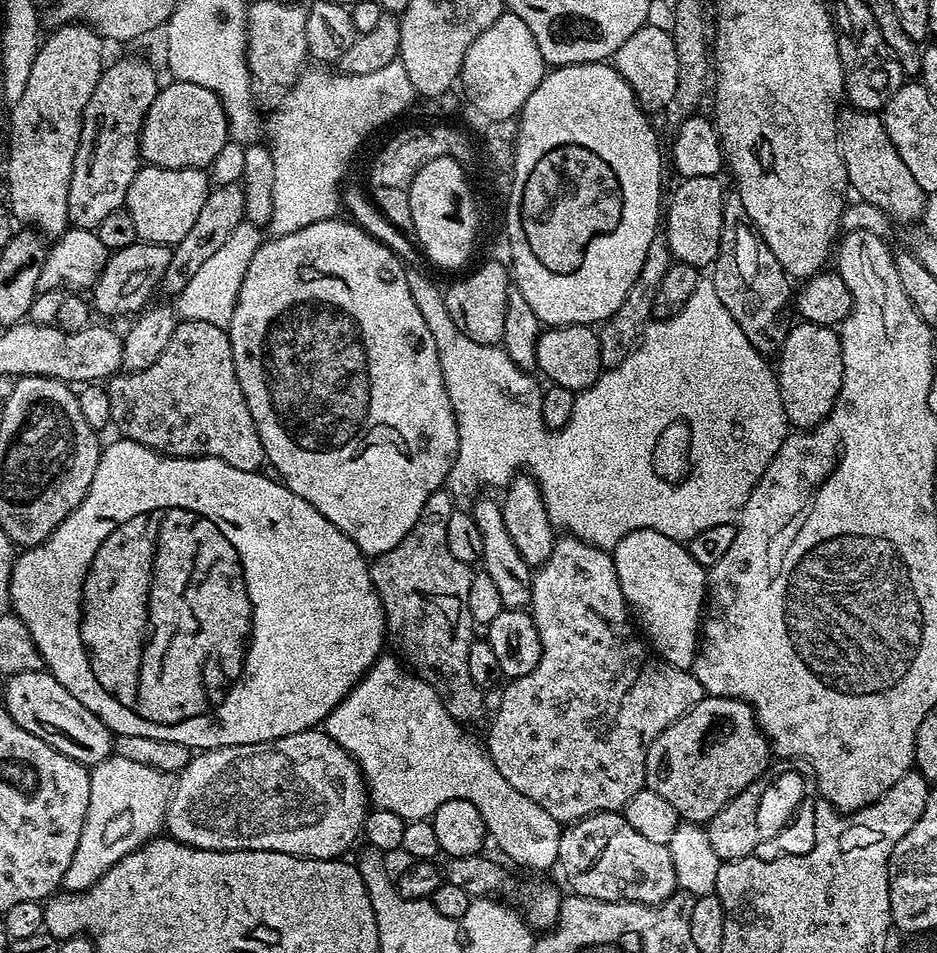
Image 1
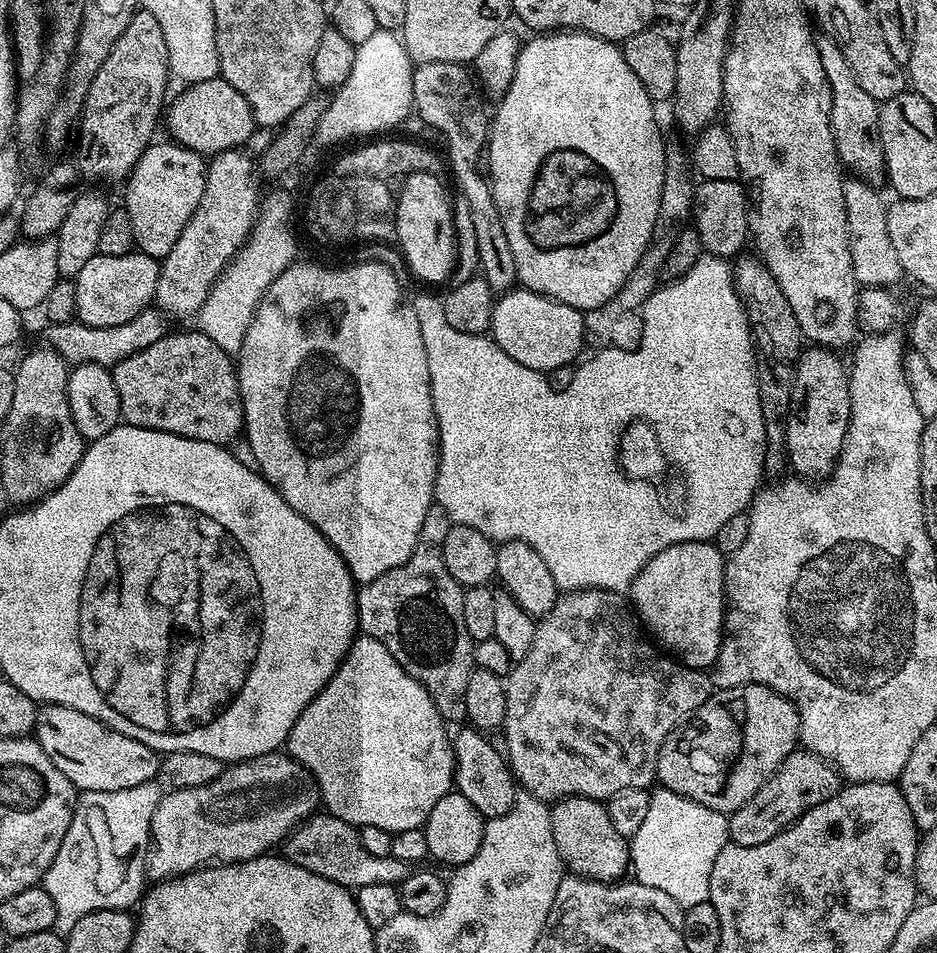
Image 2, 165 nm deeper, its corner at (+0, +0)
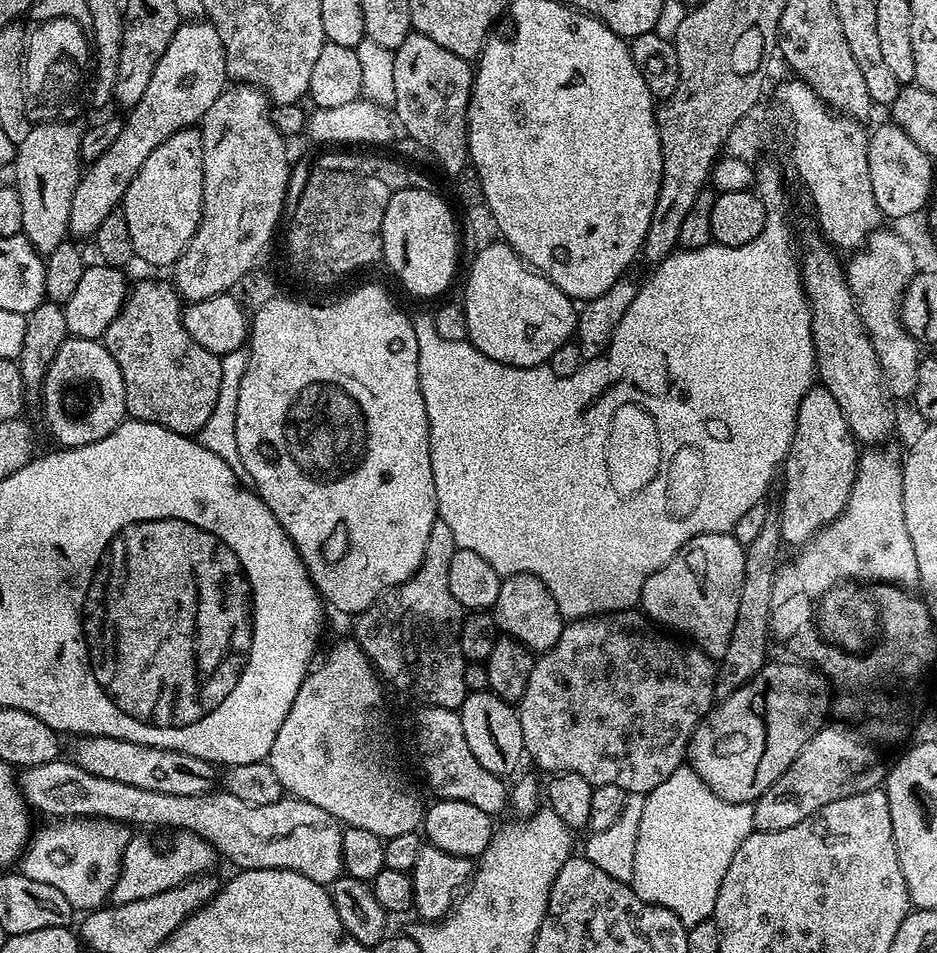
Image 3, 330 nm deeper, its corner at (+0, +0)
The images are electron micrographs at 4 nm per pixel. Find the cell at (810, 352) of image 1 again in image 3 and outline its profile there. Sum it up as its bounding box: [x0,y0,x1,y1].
[780,386,858,546]

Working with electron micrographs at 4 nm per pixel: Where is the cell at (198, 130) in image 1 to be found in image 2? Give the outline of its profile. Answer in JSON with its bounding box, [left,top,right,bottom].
[166,78,258,158]

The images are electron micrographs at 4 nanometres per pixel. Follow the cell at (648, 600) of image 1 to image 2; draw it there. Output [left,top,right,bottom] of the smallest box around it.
[630,540,726,669]

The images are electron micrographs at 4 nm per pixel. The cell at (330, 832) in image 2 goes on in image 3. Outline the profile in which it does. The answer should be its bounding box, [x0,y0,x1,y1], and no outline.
[18,758,344,886]

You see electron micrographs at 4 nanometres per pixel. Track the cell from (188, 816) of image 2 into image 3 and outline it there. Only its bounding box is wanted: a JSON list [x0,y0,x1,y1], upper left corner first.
[110,830,218,904]

